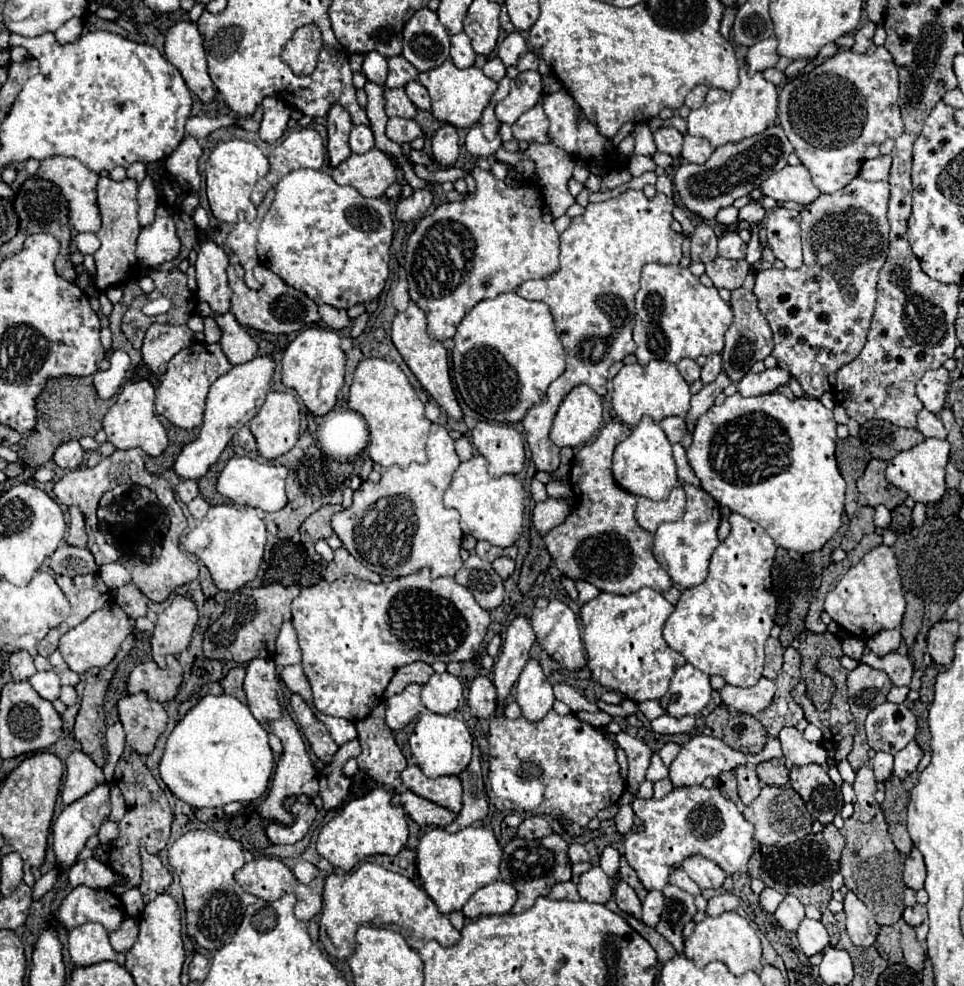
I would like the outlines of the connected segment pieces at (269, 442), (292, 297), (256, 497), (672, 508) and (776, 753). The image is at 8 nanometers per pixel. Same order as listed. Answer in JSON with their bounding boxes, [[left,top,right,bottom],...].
[[250,392,300,460],[228,264,318,334],[218,456,288,512],[636,486,686,534],[670,734,784,786]]

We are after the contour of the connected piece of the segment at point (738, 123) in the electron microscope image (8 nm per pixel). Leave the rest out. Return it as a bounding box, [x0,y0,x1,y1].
[688,64,778,148]

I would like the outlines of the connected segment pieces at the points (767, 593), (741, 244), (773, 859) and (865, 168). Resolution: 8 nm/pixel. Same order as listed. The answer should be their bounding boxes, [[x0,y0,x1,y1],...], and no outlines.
[[664,514,776,686],[718,232,746,260],[748,824,844,946],[860,156,892,180]]

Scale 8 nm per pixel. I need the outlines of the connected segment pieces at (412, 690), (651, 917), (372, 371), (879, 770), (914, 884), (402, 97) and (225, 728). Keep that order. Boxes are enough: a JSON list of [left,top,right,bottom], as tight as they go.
[[386,684,426,730],[642,890,664,928],[348,358,432,468],[872,752,894,782],[904,848,926,890],[382,86,416,118],[160,694,274,808]]

